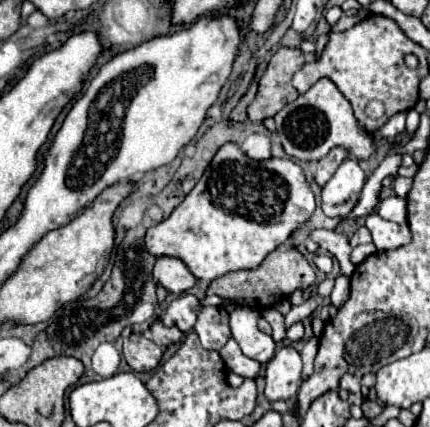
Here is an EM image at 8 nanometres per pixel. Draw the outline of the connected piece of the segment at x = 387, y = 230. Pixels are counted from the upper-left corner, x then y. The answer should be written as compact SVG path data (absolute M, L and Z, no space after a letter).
M377 212L367 216L365 226L369 228L369 232L373 236L373 244L377 246L379 252L395 250L395 248L411 242L411 232L409 232L407 224L389 222L389 220L381 218Z

